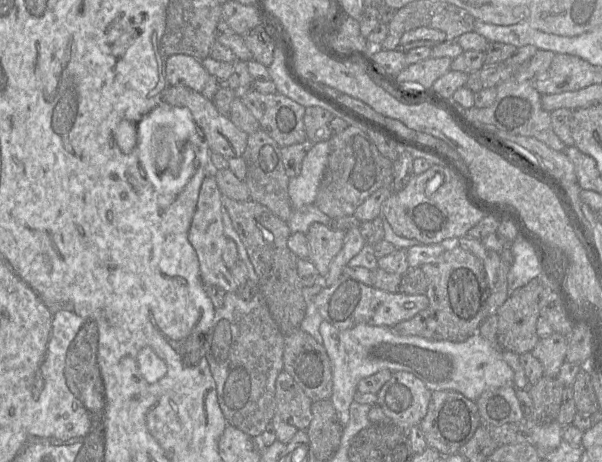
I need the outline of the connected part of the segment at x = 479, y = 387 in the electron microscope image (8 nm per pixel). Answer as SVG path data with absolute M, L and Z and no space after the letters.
M323 320L319 330L332 365L331 402L343 426L348 422L349 408L358 391L358 382L381 370L409 372L419 378L431 392L453 390L472 401L476 401L489 389L513 385L513 370L502 359L499 350L478 332L458 343L401 336L394 333L391 327L368 324L338 329Z

